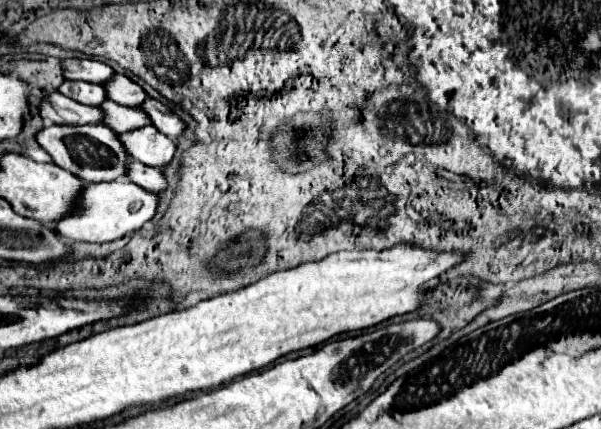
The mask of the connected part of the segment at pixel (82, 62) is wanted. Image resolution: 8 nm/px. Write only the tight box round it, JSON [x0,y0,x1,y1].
[62,59,112,83]

